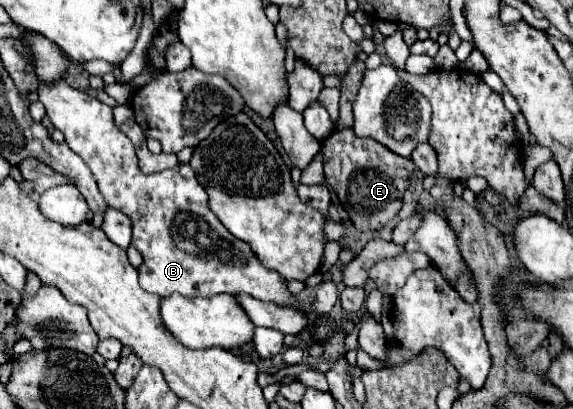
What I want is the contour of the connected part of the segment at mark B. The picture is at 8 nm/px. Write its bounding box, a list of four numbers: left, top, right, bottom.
[38,79,338,317]

